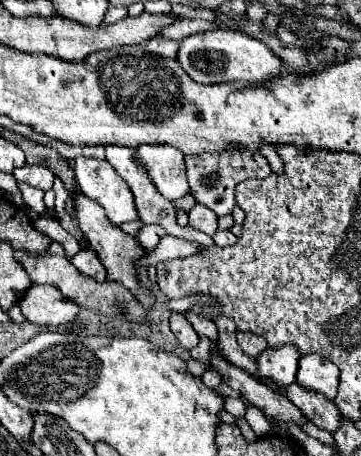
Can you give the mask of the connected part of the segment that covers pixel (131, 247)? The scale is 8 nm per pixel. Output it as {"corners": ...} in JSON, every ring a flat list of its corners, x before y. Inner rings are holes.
{"corners":[[77,191,75,197,73,197,73,209,75,209,75,211,73,211,73,217,75,217,79,229,83,231,83,235,85,235,87,241,91,243,93,251,99,255,99,261,105,265,105,269,107,269,107,273,109,273,109,279,123,283,123,285,125,285,143,305,147,305,147,309,149,309,151,303,153,303,153,297,139,285,139,281,137,281,137,277,135,277,135,265,133,265,133,261,143,255,143,249,137,245,137,241,135,241,131,235,123,233,119,227,111,225,111,223,107,221,107,217,105,217,103,207,101,207,99,203,91,201,89,197,85,197,81,191]]}

